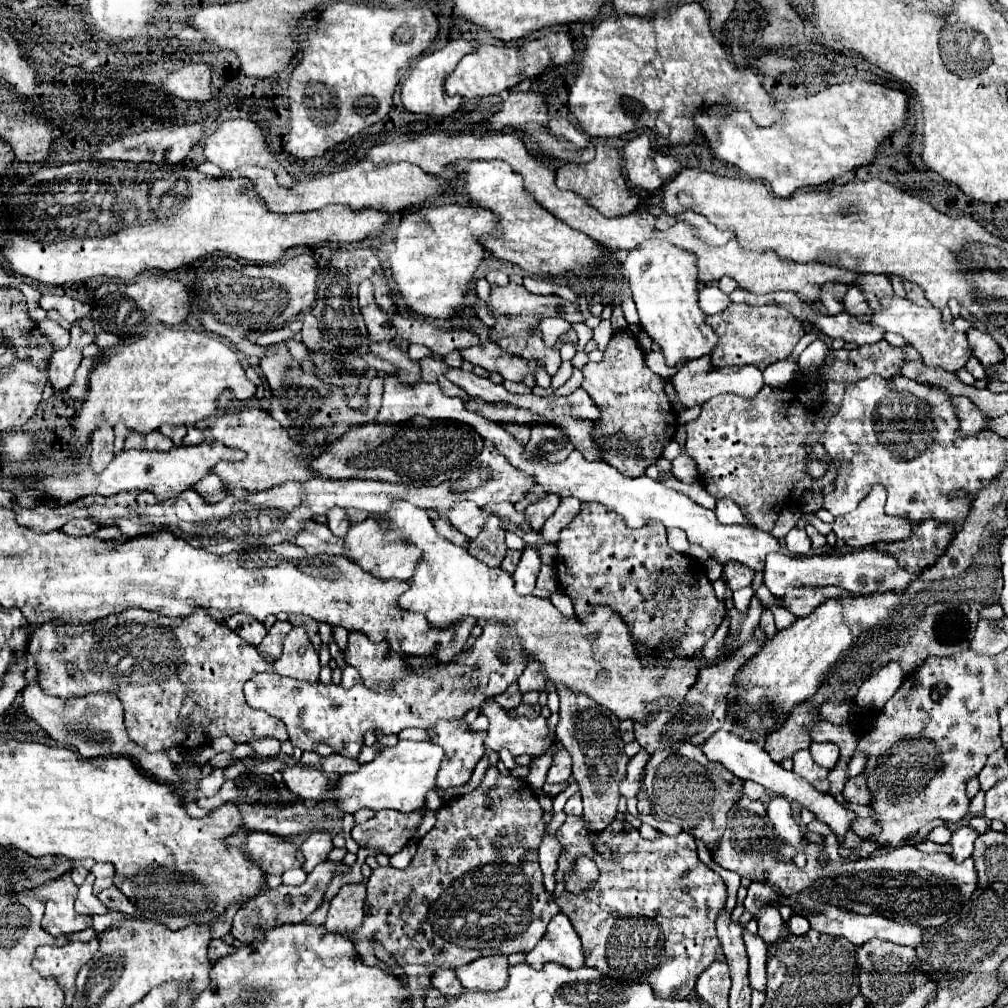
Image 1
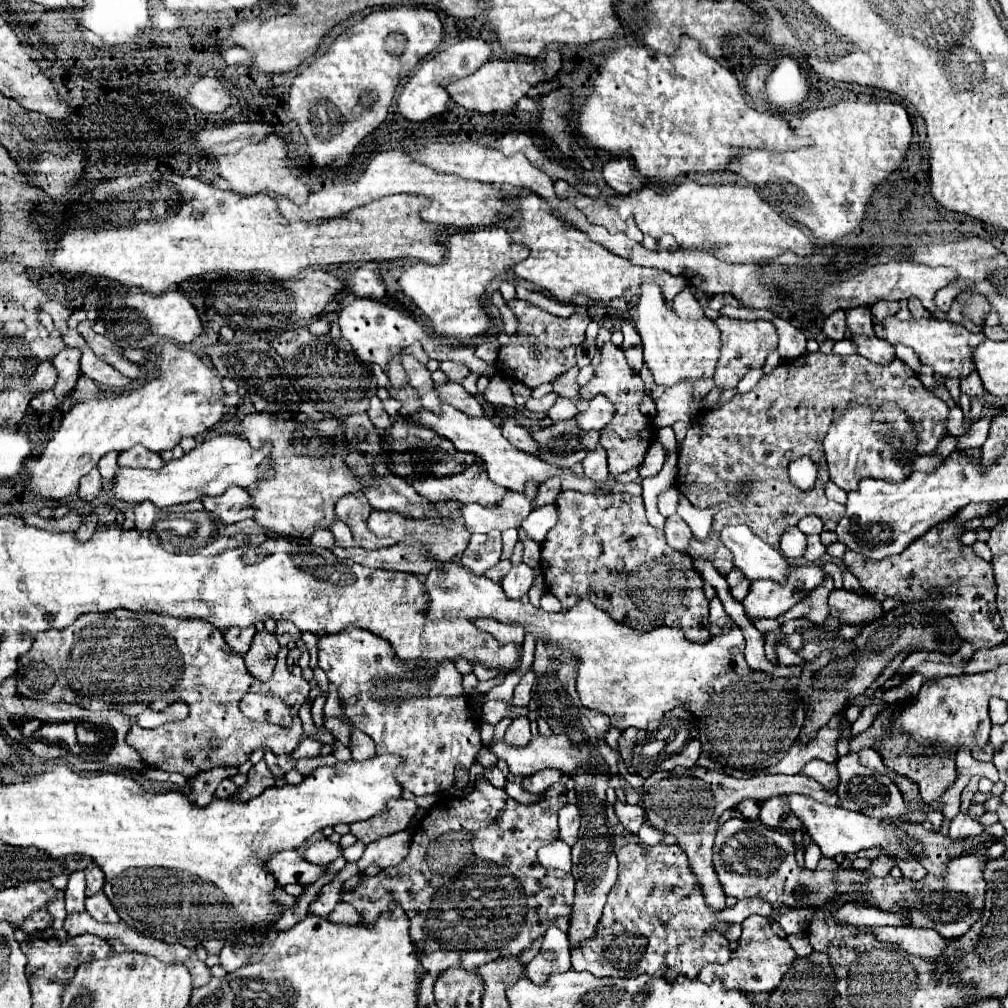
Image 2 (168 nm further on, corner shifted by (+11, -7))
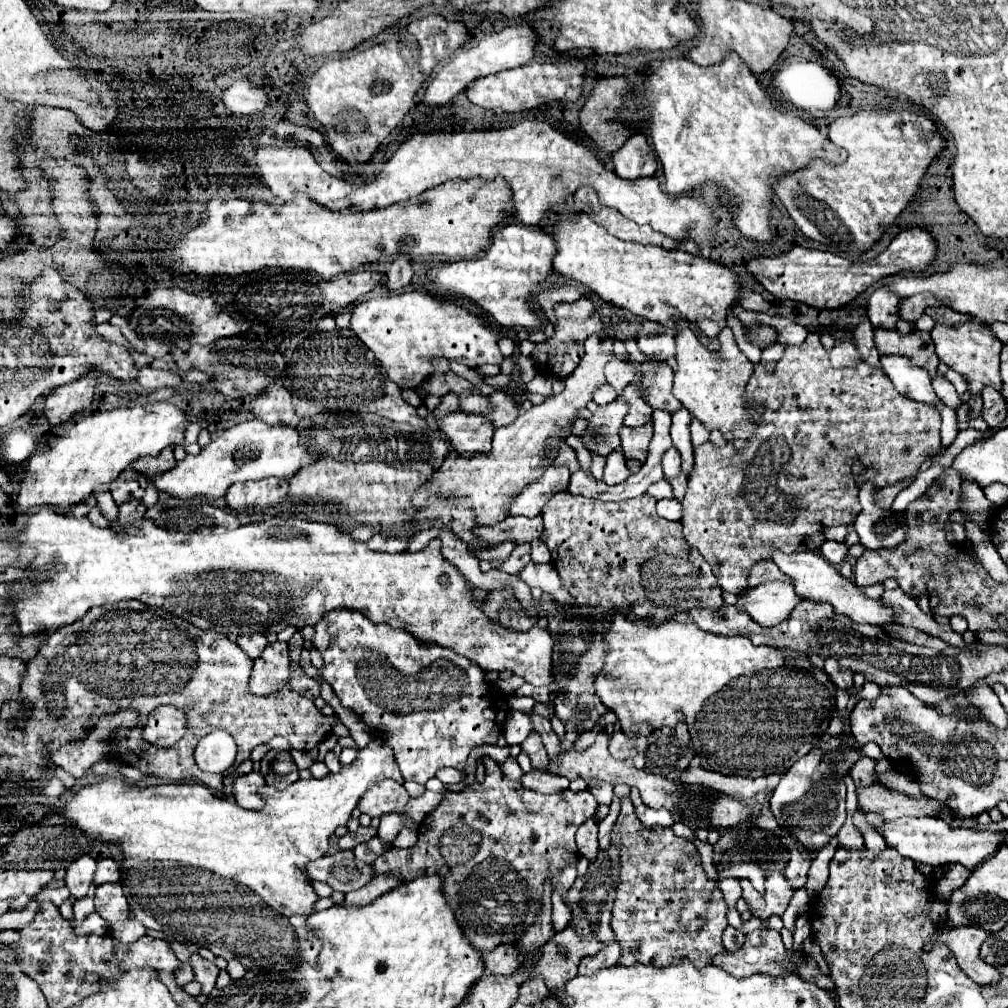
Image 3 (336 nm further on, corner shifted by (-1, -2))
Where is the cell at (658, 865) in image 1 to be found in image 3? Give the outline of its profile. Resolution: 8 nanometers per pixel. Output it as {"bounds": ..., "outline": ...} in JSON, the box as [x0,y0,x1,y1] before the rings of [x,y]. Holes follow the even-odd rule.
{"bounds":[617,799,727,969],"outline":[[[621,799],[621,891],[617,897],[617,943],[621,945],[621,957],[617,965],[677,965],[681,959],[689,959],[697,969],[711,963],[711,959],[725,951],[721,935],[727,923],[727,901],[723,899],[715,881],[707,877],[701,865],[701,855],[689,839],[677,837],[669,827],[643,827],[633,811],[631,799]]]}

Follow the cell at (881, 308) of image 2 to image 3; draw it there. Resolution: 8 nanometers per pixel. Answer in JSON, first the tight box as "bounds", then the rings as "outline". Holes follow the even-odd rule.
{"bounds":[897,295,941,321],"outline":[[[913,295],[913,297],[907,297],[901,301],[897,315],[901,319],[917,321],[927,307],[941,307],[941,303],[937,303],[937,299],[933,295]]]}

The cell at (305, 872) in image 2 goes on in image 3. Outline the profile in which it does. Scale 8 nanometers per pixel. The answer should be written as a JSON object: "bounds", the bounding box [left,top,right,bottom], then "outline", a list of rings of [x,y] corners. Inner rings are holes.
{"bounds":[305,851,371,893],"outline":[[[353,851],[325,853],[321,859],[315,859],[305,867],[305,875],[313,881],[323,881],[335,891],[349,893],[371,881],[371,867],[359,861]]]}

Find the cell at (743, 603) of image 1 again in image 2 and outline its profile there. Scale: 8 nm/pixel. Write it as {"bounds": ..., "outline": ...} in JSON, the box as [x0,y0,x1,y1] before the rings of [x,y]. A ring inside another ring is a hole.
{"bounds":[425,562,807,772],"outline":[[[447,562],[445,568],[447,568],[445,572],[431,570],[431,574],[425,578],[425,586],[431,596],[429,612],[427,612],[431,620],[493,618],[505,624],[519,624],[519,626],[523,622],[523,628],[527,632],[549,634],[553,644],[573,650],[577,656],[577,664],[579,664],[577,692],[585,708],[607,714],[611,718],[611,726],[615,726],[621,732],[627,728],[645,730],[651,720],[663,718],[665,712],[683,706],[693,716],[701,718],[703,728],[709,732],[709,746],[703,746],[703,752],[707,752],[713,760],[719,760],[719,766],[741,770],[741,772],[757,772],[775,766],[799,738],[799,732],[807,716],[807,692],[803,688],[797,688],[789,678],[775,678],[771,674],[751,670],[743,656],[745,640],[737,626],[727,628],[721,636],[711,638],[705,644],[691,642],[685,638],[683,630],[667,628],[667,626],[653,628],[651,632],[637,632],[625,624],[615,622],[609,614],[595,608],[589,600],[581,600],[571,610],[561,610],[553,614],[535,608],[531,604],[523,604],[521,600],[507,598],[501,584],[485,576],[475,576],[461,564]]]}

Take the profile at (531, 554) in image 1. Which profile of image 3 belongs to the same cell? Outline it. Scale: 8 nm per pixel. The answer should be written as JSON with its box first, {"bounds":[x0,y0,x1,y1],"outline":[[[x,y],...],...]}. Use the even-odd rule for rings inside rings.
{"bounds":[519,563,575,603],"outline":[[[529,563],[521,573],[519,577],[529,585],[529,587],[541,587],[543,591],[547,591],[549,595],[553,595],[555,601],[561,601],[561,603],[575,603],[575,599],[569,595],[569,591],[561,585],[559,581],[559,575],[555,571],[555,567],[551,563]]]}

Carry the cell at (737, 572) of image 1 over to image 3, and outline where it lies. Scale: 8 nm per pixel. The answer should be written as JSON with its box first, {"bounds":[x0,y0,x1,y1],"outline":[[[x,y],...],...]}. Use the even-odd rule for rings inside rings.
{"bounds":[747,561,789,587],"outline":[[[761,561],[751,569],[747,583],[749,583],[749,587],[757,587],[767,581],[787,581],[787,579],[789,577],[785,577],[773,561]]]}

